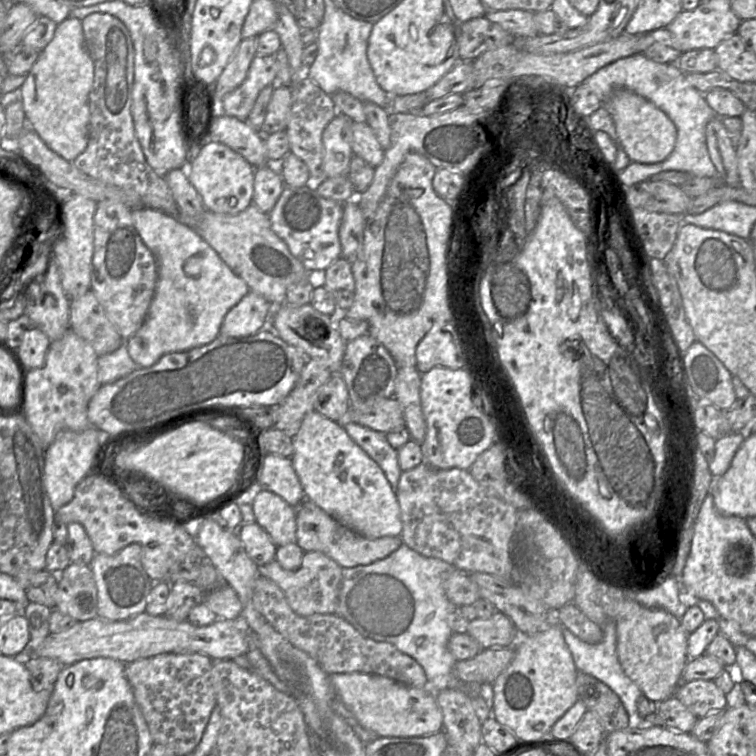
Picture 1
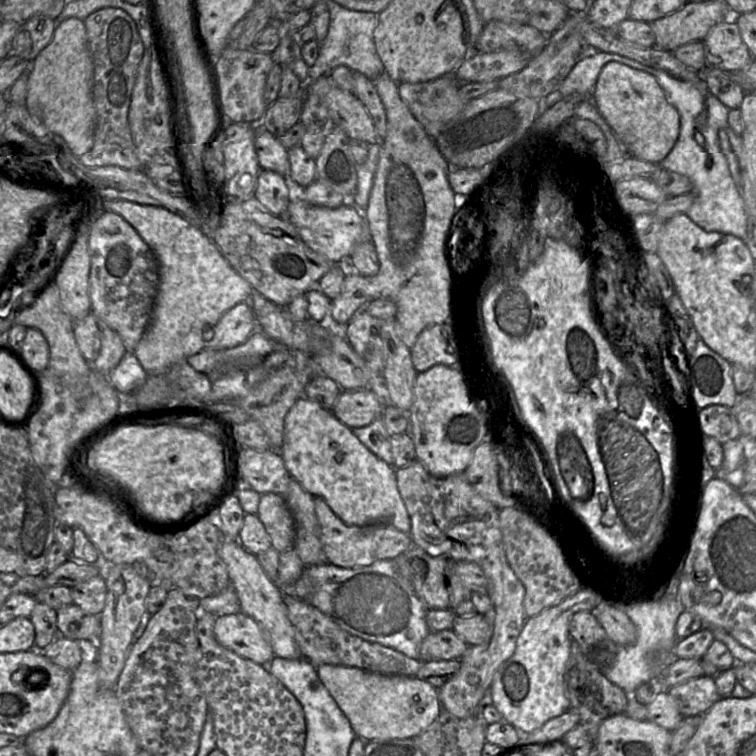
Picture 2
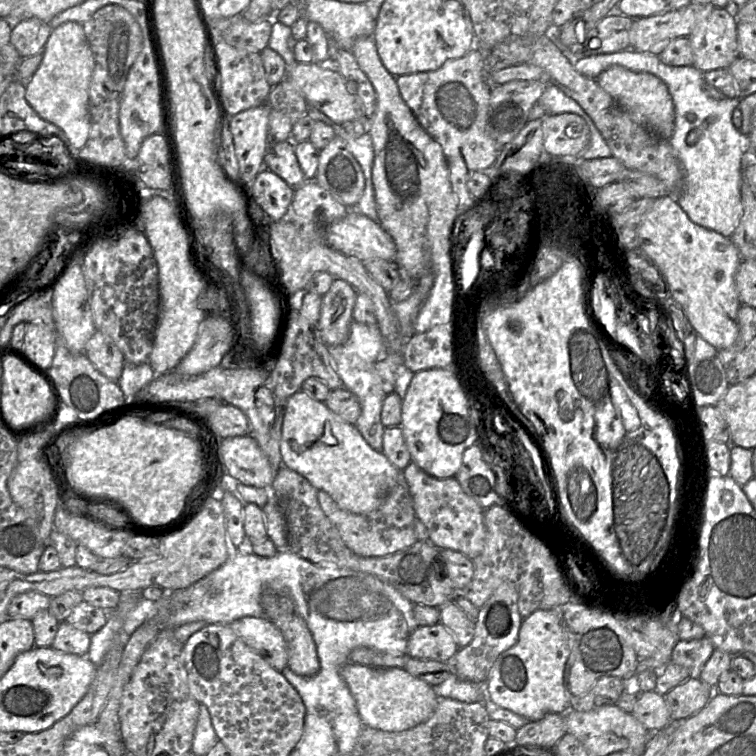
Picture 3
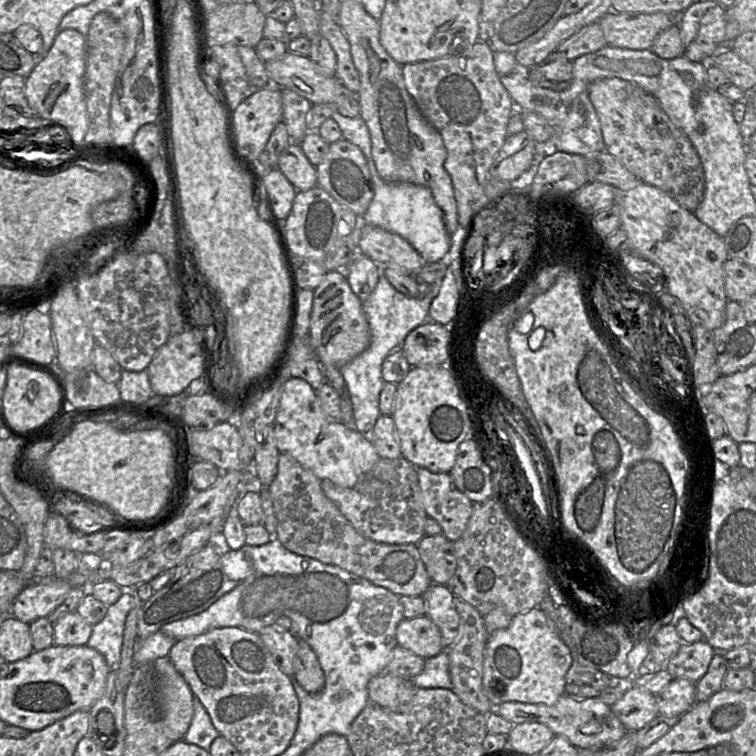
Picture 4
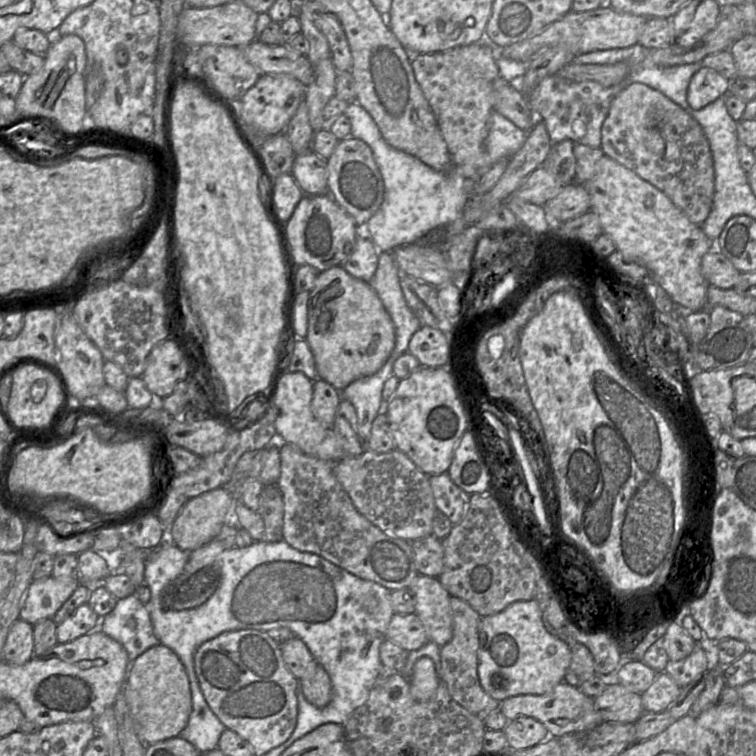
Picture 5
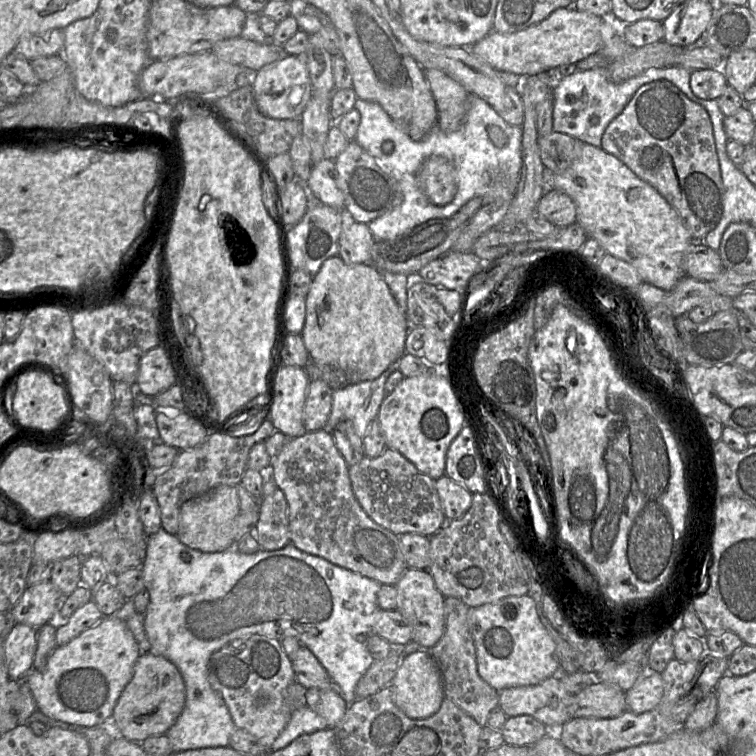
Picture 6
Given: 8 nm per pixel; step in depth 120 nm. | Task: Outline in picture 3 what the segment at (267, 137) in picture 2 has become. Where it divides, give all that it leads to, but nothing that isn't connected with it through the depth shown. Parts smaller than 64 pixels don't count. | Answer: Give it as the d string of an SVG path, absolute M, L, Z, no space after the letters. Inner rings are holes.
M291 140L269 146L264 157L264 167L280 176L293 188L309 181L299 165L295 143Z

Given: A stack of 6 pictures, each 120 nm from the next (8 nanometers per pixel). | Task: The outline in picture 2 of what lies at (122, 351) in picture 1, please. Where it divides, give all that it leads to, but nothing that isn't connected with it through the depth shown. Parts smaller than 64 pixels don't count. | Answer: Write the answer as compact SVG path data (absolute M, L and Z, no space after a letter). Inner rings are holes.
M126 352L120 363L109 373L108 379L119 394L132 394L141 387L148 373L134 352Z

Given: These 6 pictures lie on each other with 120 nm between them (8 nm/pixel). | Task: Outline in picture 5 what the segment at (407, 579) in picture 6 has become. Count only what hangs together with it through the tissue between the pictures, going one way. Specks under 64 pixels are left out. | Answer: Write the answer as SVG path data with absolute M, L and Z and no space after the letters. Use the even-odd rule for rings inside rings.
M418 574L409 587L415 595L415 613L422 621L428 640L440 647L453 636L450 593L438 577Z

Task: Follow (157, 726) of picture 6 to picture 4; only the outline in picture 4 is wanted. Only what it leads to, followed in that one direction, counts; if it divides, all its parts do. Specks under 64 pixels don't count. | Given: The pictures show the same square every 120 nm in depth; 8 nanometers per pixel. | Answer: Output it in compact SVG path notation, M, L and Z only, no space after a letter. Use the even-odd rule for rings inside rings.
M169 656L157 658L153 665L163 731L174 742L183 740L193 718L194 694Z

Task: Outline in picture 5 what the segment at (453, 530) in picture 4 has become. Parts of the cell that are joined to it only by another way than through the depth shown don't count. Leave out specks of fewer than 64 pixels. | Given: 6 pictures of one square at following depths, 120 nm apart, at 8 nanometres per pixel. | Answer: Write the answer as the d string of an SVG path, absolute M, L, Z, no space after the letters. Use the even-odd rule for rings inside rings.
M448 473L432 475L429 482L437 509L444 513L453 525L459 523L468 509L470 495L457 486Z

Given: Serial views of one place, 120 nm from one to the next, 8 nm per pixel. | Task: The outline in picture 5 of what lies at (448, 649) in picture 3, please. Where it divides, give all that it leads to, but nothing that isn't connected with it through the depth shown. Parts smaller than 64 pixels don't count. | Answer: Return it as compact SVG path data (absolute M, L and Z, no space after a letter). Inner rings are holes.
M395 613L389 623L386 637L406 651L418 650L429 642L425 627L416 613Z

